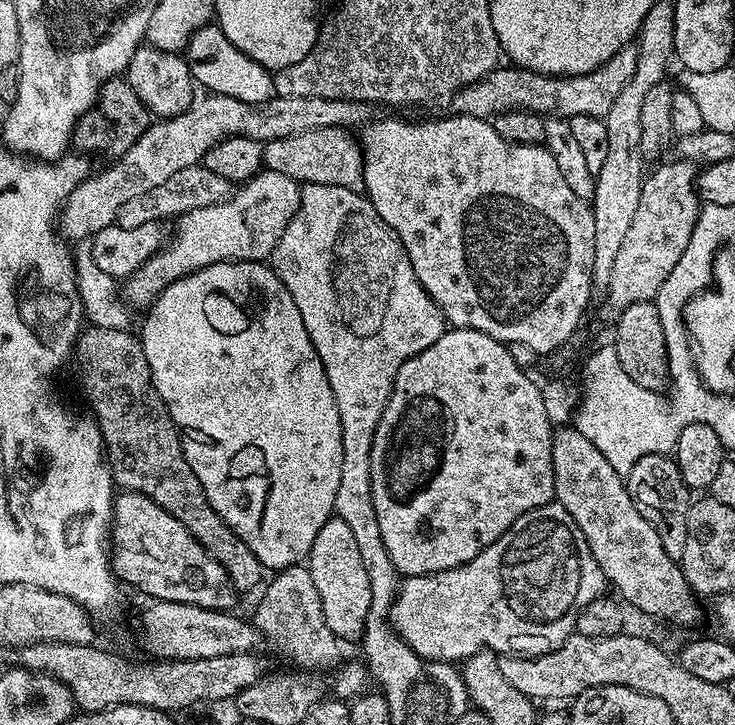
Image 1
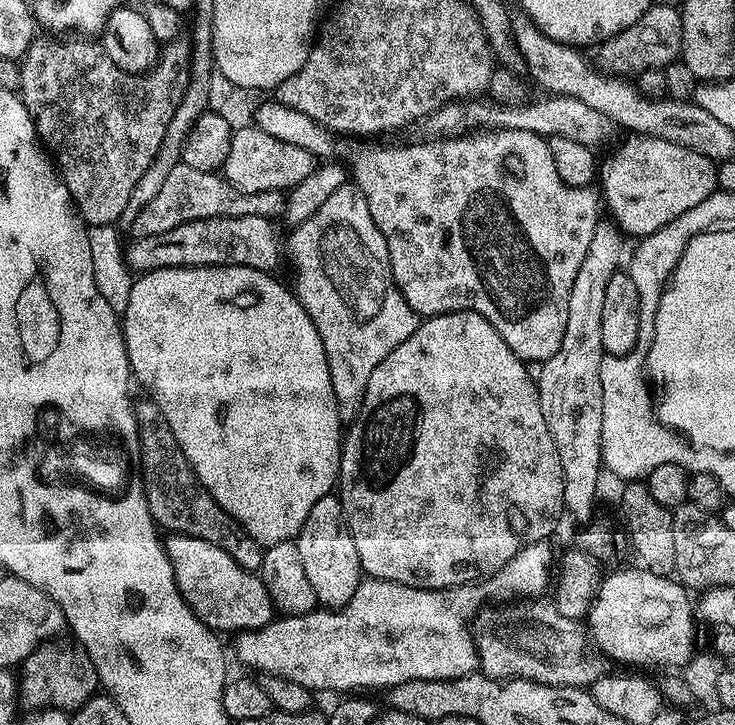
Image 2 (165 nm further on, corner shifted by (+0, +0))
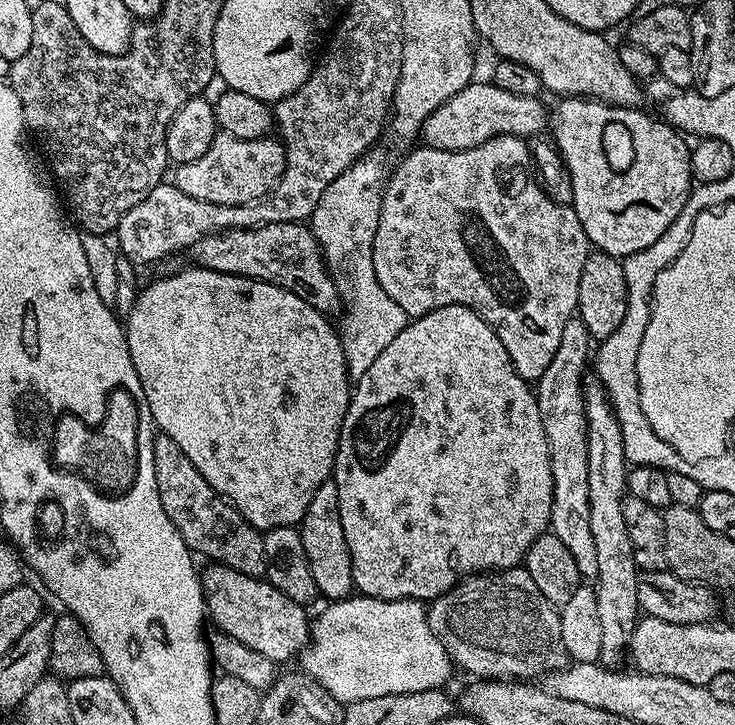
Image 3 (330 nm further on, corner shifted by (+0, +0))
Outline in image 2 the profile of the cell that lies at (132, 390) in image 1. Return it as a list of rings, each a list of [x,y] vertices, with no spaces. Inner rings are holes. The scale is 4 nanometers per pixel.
[[[151,399],[135,405],[136,421],[140,427],[140,470],[144,478],[144,493],[152,519],[161,529],[181,536],[197,536],[210,546],[218,546],[218,550],[226,550],[240,568],[248,572],[259,573],[264,561],[264,548],[208,493],[208,489],[197,480],[190,462],[186,462],[186,454],[182,454],[182,446],[178,446],[178,438],[164,421],[160,407]]]

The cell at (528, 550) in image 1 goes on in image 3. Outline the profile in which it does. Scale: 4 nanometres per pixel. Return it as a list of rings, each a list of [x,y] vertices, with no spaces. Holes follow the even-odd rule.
[[[353,594],[344,600],[333,600],[310,624],[310,639],[298,657],[299,667],[314,678],[341,706],[386,694],[414,694],[444,688],[454,673],[448,652],[430,630],[428,609],[422,600],[383,600]]]

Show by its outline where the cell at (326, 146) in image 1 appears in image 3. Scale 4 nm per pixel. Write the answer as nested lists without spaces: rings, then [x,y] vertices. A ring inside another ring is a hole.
[[[217,131],[210,150],[206,150],[202,158],[179,165],[175,171],[174,183],[182,194],[190,194],[190,198],[216,204],[219,208],[237,208],[239,204],[261,200],[280,181],[284,173],[284,145],[276,138],[247,140]]]

